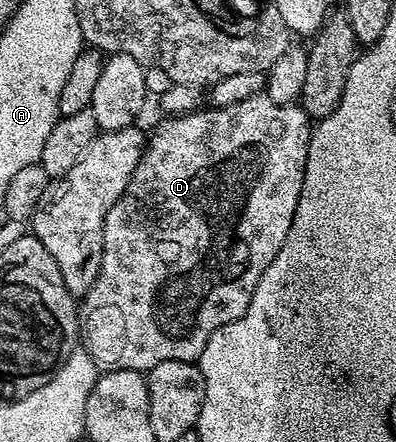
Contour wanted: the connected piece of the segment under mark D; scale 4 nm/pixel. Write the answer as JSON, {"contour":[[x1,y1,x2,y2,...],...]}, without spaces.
{"contour":[[261,93,234,105,201,109,191,115,177,115,163,121,165,123,158,124,156,132,147,140,138,169,134,169,122,197,118,197,110,213,106,213,102,269,78,307,78,331,82,336,83,349,101,368,113,371,147,373,154,365,162,365,162,361,196,363,202,349,206,349,206,341,210,341,210,333,246,313,250,297,254,297,254,289,258,289,258,277,262,277,262,273,266,273,266,265,278,257,278,249,282,249,282,241,286,241,286,233,290,233,290,221,294,221,294,209,298,209,298,197,306,177,306,157,314,123,303,107,296,103,278,105,278,101,270,101,268,94]]}

